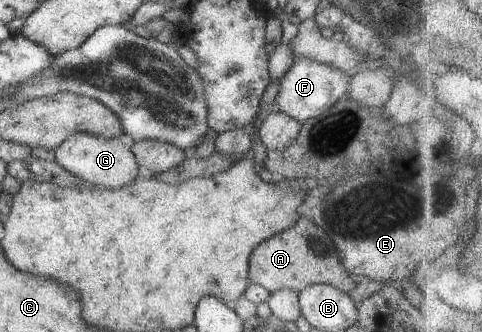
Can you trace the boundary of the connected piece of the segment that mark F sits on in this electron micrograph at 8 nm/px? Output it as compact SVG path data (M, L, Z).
M294 59L292 67L279 81L279 93L275 98L276 109L302 124L305 120L317 117L322 111L334 106L338 99L347 98L350 79L344 71L306 59Z

